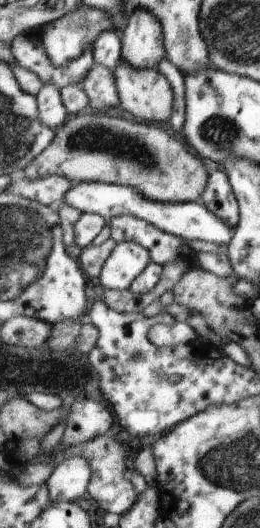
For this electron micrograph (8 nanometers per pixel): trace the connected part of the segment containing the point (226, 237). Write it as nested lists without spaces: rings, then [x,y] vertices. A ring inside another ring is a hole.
[[[79,182],[67,193],[65,202],[79,209],[80,212],[91,212],[102,215],[107,221],[119,216],[135,216],[163,231],[182,237],[184,240],[205,240],[229,245],[233,239],[233,229],[216,216],[201,202],[160,202],[149,199],[141,190],[133,186],[106,184],[103,182]]]

